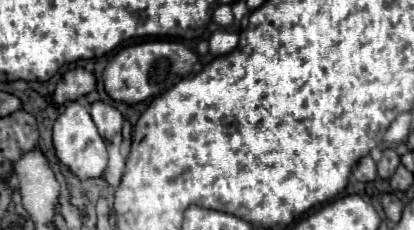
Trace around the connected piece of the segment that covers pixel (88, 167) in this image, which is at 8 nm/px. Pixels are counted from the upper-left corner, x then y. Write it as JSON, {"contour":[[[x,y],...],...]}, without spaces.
{"contour":[[[72,102],[66,106],[66,110],[56,118],[52,126],[52,144],[56,150],[56,158],[78,178],[78,180],[88,180],[88,178],[100,178],[106,172],[108,166],[108,154],[104,140],[100,138],[88,106],[82,102]]]}

